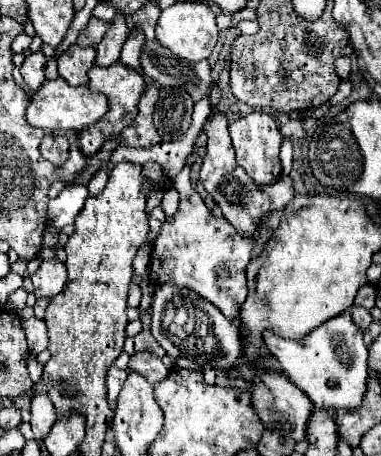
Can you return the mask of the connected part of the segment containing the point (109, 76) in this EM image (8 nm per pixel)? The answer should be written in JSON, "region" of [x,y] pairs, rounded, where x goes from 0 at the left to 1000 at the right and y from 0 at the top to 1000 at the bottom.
{"region":[[[315,134],[299,138],[299,143],[289,143],[289,147],[257,147],[257,143],[247,143],[231,156],[231,191],[247,204],[273,204],[283,213],[283,221],[289,221],[289,239],[278,243],[278,257],[268,257],[268,265],[257,265],[257,274],[236,274],[236,283],[215,283],[215,287],[199,292],[205,322],[220,336],[220,344],[252,340],[278,309],[304,305],[315,296],[315,287],[357,261],[362,217],[367,217],[367,208],[378,200],[378,169],[362,164],[357,156],[331,151]]]}

